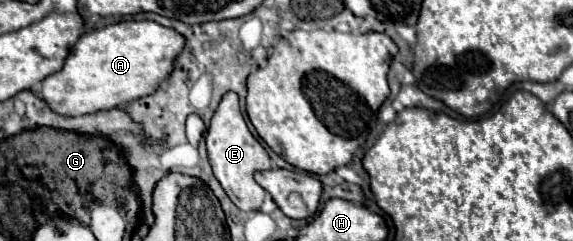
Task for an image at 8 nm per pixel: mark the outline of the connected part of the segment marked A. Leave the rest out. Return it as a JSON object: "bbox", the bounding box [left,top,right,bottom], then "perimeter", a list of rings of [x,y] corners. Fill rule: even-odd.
{"bbox":[41,21,185,117],"perimeter":[[[121,21],[93,29],[77,41],[63,69],[43,79],[41,97],[55,113],[69,117],[123,107],[125,103],[155,93],[169,79],[185,41],[181,33],[155,21]]]}

